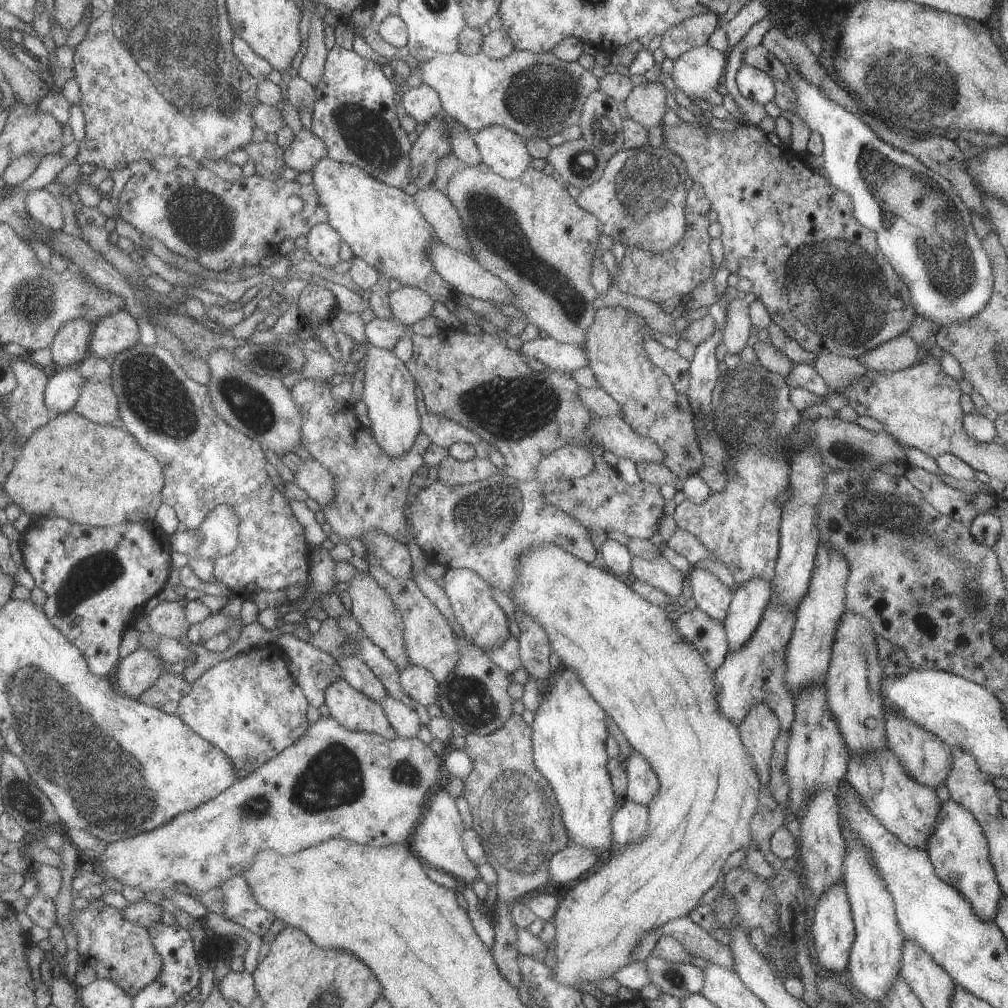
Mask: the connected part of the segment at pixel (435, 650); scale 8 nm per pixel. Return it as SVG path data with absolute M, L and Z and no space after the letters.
M377 564L372 571L377 583L390 595L397 609L402 613L408 658L414 665L429 670L439 683L446 680L456 668L460 656L459 642L449 622L412 579L393 577Z

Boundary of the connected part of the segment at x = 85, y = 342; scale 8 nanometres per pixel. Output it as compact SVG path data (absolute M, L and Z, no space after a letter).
M86 319L67 322L51 346L53 362L58 369L74 368L90 354L94 327Z

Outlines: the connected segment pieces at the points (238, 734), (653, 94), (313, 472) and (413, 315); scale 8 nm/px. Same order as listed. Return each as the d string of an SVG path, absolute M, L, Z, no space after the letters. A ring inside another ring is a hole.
M270 644L266 645L262 649L252 649L246 652L239 652L231 658L219 662L215 667L206 670L202 676L191 684L192 690L190 691L190 694L187 694L184 698L180 699L178 708L176 709L175 715L179 716L184 721L184 724L190 726L190 728L192 728L198 736L205 738L208 742L210 742L210 744L213 744L216 748L224 752L233 764L235 776L238 777L238 779L243 779L248 775L251 775L264 763L267 763L275 756L278 756L282 750L288 748L288 746L292 746L292 744L294 744L300 737L303 737L306 734L307 728L309 727L308 718L306 717L306 710L308 710L309 705L308 699L306 698L302 688L300 688L300 685L292 676L289 666L287 665L284 656L280 653L280 650L281 648L277 646L277 644Z
M650 81L632 89L624 101L627 112L636 122L649 129L660 125L667 113L668 89L660 81Z
M316 459L303 460L299 470L294 472L296 485L313 498L323 509L334 502L336 481L332 473Z
M413 286L390 290L387 297L393 317L409 328L430 315L435 303L425 290Z

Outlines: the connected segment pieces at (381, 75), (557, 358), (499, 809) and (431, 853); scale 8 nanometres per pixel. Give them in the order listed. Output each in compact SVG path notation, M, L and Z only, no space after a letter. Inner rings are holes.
M334 45L327 52L325 71L316 90L311 131L326 145L327 157L346 165L356 165L388 186L406 188L411 182L410 151L413 144L410 144L408 133L400 125L396 113L399 96L389 71L372 59L365 59L355 51Z
M548 336L537 338L522 344L518 351L524 358L534 358L554 371L571 373L589 366L587 352L584 347L561 343Z
M512 713L512 716L504 723L504 726L501 726L496 732L493 732L489 735L477 735L474 733L467 733L466 738L466 746L464 748L464 752L471 758L473 767L470 771L469 775L466 775L463 779L465 783L465 789L463 790L462 796L466 798L469 802L469 806L471 812L473 814L473 829L478 833L480 837L481 843L483 847L486 848L486 854L488 857L488 863L496 870L497 872L497 909L495 910L498 914L498 918L496 920L496 926L494 926L495 930L495 941L491 951L493 952L493 957L495 958L496 964L500 969L500 972L506 977L506 980L514 986L514 988L518 988L519 984L522 982L522 974L519 967L518 962L518 937L516 932L516 925L512 919L512 905L516 902L523 901L527 896L533 894L537 891L542 891L544 886L548 884L551 880L551 876L549 873L549 860L554 856L554 853L565 849L571 842L567 830L565 829L565 824L563 823L561 817L561 808L557 803L557 796L555 795L554 789L552 785L546 780L546 777L538 770L538 767L535 765L535 760L533 757L533 728L528 725L522 715L517 713Z
M443 784L428 798L428 804L423 810L423 818L417 824L416 830L410 838L409 846L423 863L456 878L460 885L470 887L472 882L478 878L479 873L478 867L468 858L466 850L464 850L464 831L464 824L458 807L456 807L456 801L446 792L446 786Z

